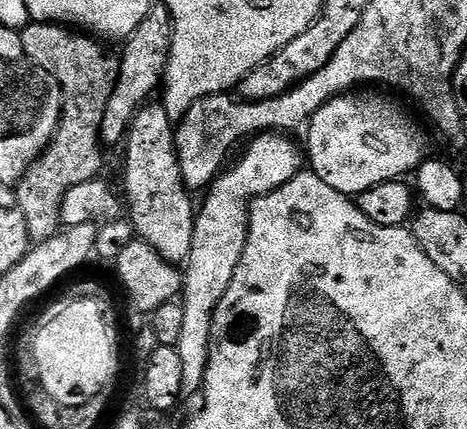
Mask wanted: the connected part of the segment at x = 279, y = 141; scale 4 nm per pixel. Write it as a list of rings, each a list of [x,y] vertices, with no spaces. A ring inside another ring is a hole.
[[[283,132],[256,134],[246,143],[247,151],[239,163],[230,170],[224,169],[202,195],[203,206],[198,207],[193,228],[193,248],[183,270],[181,301],[185,317],[181,327],[181,340],[175,347],[181,356],[181,369],[185,376],[183,393],[190,396],[200,389],[203,370],[207,367],[211,325],[217,304],[229,292],[233,276],[241,264],[241,256],[247,247],[247,229],[251,223],[251,203],[264,198],[269,192],[289,184],[305,166],[305,158]],[[251,142],[251,143],[250,143]]]

